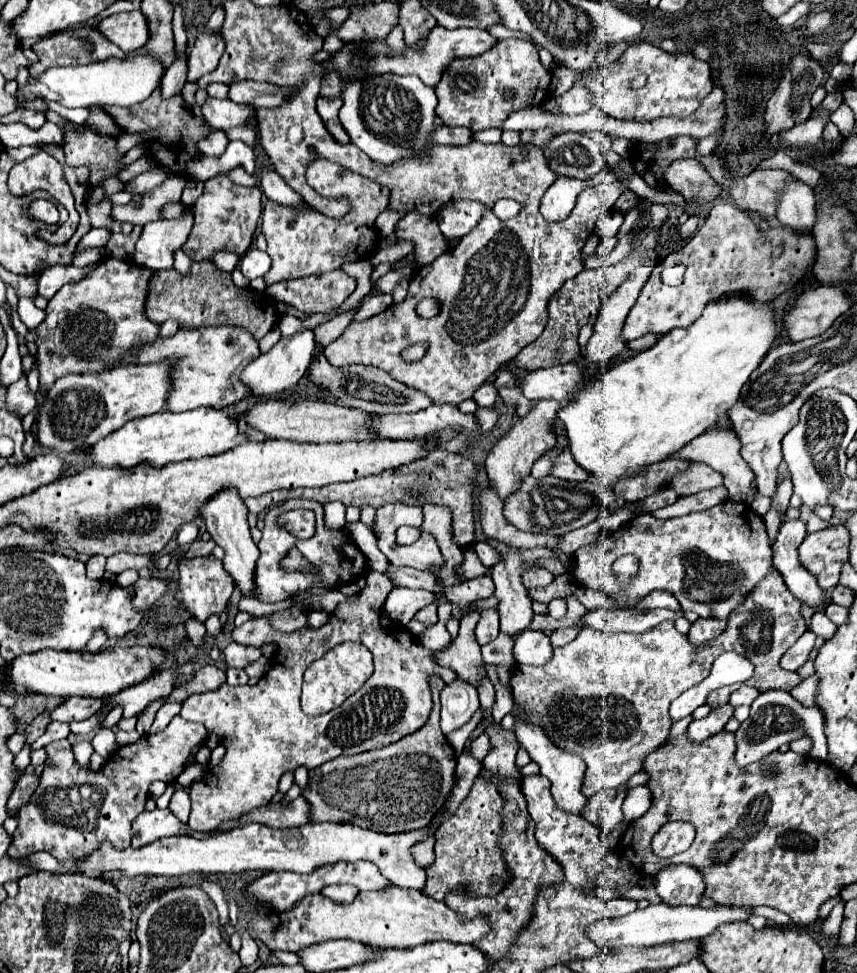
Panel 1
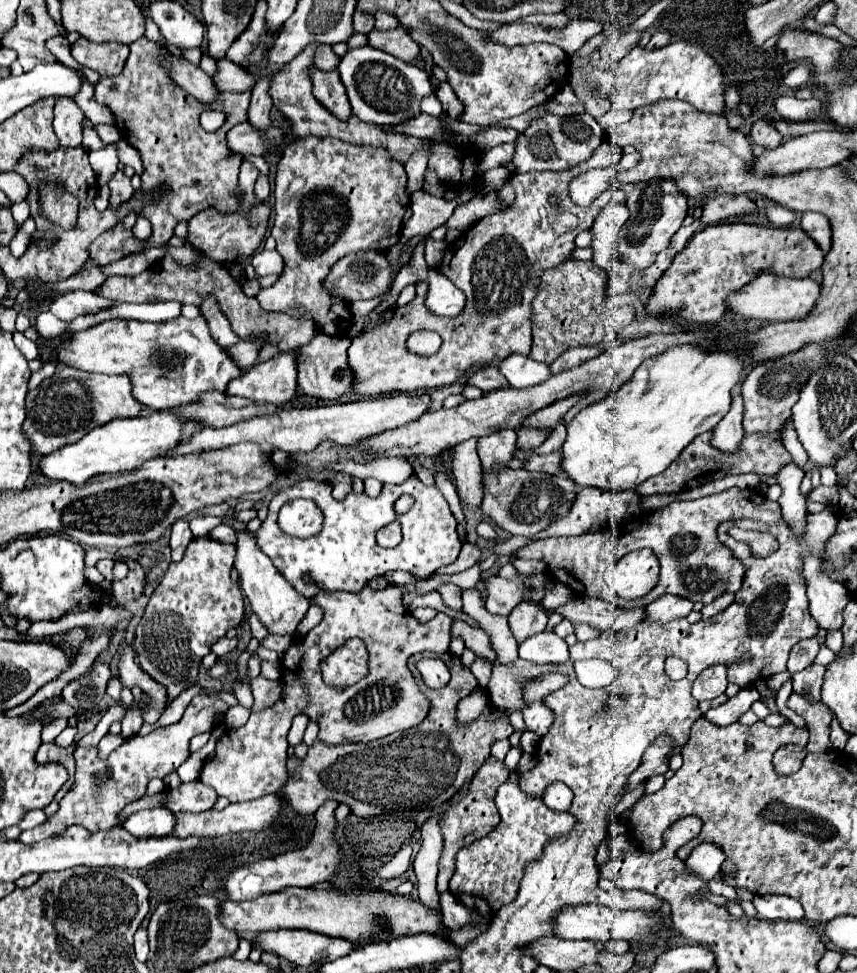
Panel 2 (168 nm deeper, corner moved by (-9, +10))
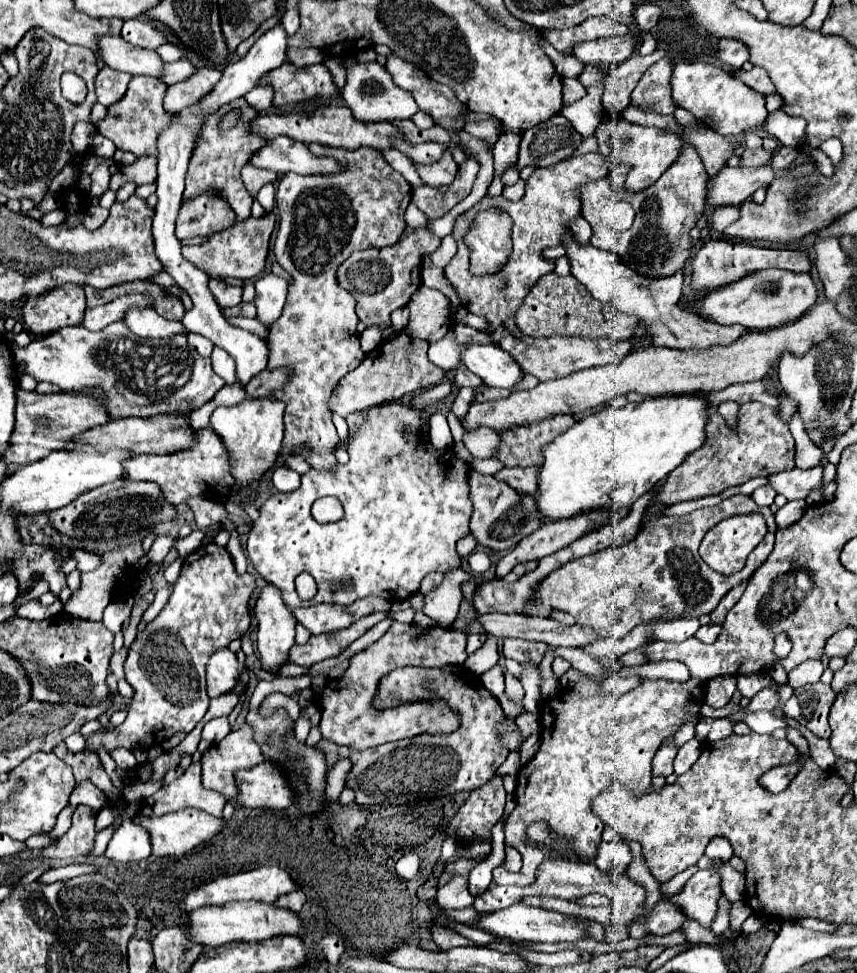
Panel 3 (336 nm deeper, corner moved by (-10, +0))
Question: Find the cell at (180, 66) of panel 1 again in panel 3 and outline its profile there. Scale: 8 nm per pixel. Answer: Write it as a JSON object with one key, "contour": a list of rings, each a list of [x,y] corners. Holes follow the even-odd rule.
{"contour":[[[128,19],[122,25],[122,39],[144,49],[158,49],[162,43],[166,43],[166,31],[158,31],[154,23],[146,23],[140,19]]]}

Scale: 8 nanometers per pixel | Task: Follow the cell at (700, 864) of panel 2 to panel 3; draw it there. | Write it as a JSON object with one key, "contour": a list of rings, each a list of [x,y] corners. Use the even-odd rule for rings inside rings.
{"contour":[[[712,839],[712,843],[708,843],[708,847],[706,847],[706,855],[710,859],[720,857],[720,859],[728,861],[732,857],[732,853],[734,851],[732,851],[732,845],[728,843],[728,839]]]}

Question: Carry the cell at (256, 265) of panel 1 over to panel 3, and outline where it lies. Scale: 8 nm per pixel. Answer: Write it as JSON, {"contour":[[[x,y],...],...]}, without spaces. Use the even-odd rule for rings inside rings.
{"contour":[[[268,273],[268,275],[262,275],[260,279],[256,279],[254,287],[256,287],[256,299],[254,299],[256,319],[264,327],[270,327],[282,315],[288,285],[282,277]]]}

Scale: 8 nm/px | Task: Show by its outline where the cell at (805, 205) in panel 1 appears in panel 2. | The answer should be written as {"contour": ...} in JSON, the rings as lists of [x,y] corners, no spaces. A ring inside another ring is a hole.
{"contour":[[[801,213],[801,229],[811,235],[811,239],[823,249],[829,251],[831,247],[831,227],[823,213]]]}

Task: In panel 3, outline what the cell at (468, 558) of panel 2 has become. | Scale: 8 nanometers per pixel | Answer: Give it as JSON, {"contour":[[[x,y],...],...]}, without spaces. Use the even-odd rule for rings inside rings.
{"contour":[[[432,573],[432,575],[426,575],[426,577],[422,579],[422,585],[420,585],[420,593],[422,593],[422,595],[426,595],[428,591],[436,589],[436,587],[442,583],[442,579],[444,579],[444,575],[442,575],[442,573]]]}

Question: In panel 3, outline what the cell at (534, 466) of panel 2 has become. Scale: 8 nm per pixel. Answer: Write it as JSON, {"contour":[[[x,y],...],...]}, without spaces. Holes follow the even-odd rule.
{"contour":[[[514,467],[514,469],[500,469],[494,477],[508,483],[512,489],[524,493],[524,495],[534,495],[538,491],[538,467],[526,467],[526,469],[520,469],[520,467]]]}

